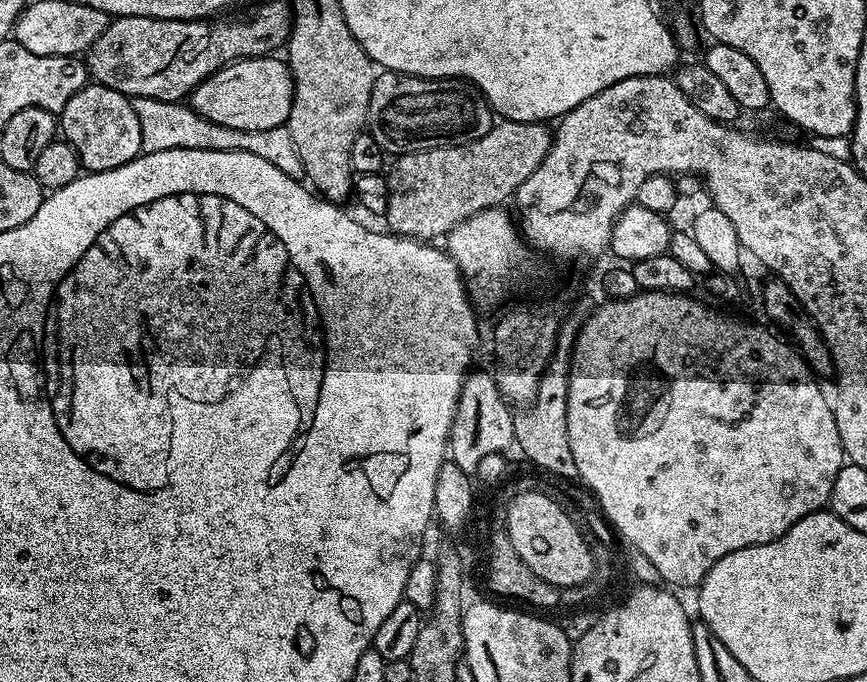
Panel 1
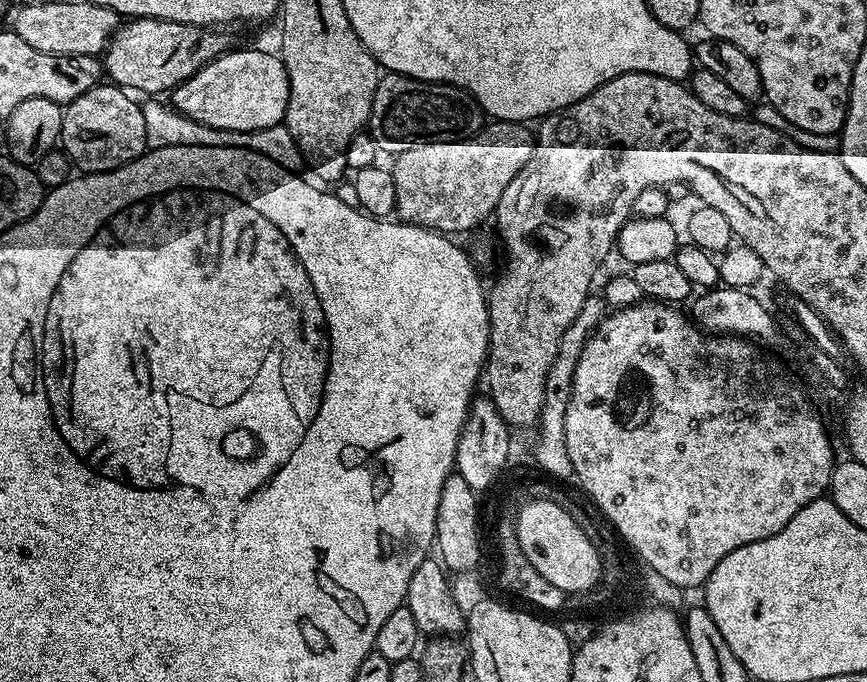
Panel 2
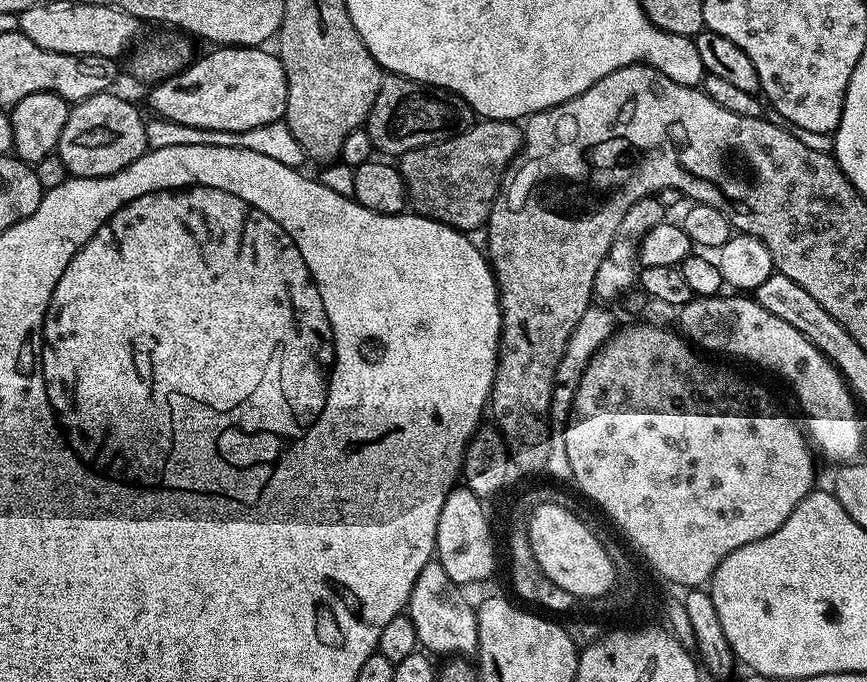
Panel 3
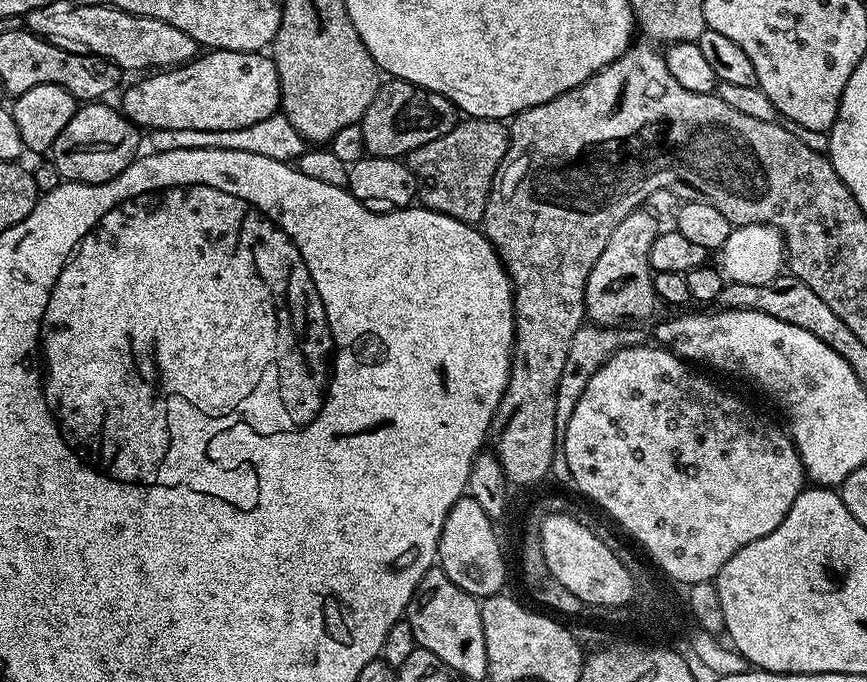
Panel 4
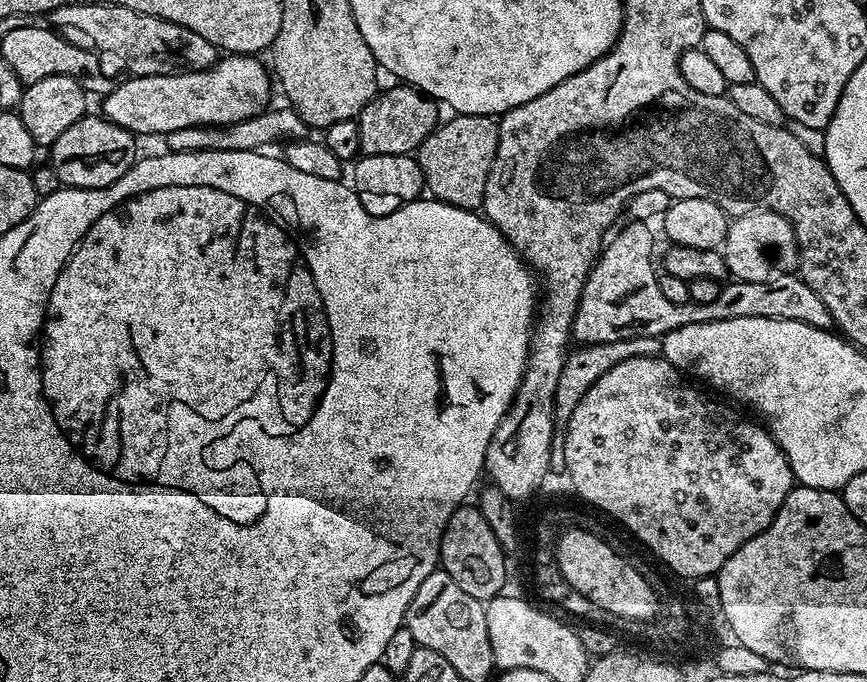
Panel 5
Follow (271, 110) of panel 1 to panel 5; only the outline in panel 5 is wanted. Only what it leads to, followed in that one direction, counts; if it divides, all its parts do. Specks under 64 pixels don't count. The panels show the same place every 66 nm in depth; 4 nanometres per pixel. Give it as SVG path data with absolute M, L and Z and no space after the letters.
M224 54L217 59L216 63L212 67L206 70L198 70L197 72L179 72L178 74L170 74L169 76L132 76L127 78L128 80L120 80L117 83L116 88L109 96L103 97L102 115L104 119L114 122L118 126L122 126L126 131L135 134L137 137L143 138L143 136L156 136L161 134L167 134L174 130L186 130L187 128L198 128L201 126L227 126L229 124L237 124L243 120L249 120L255 116L260 115L269 107L268 99L272 96L272 88L274 92L274 80L270 75L270 68L267 63L264 64L260 61L261 57L256 54Z

